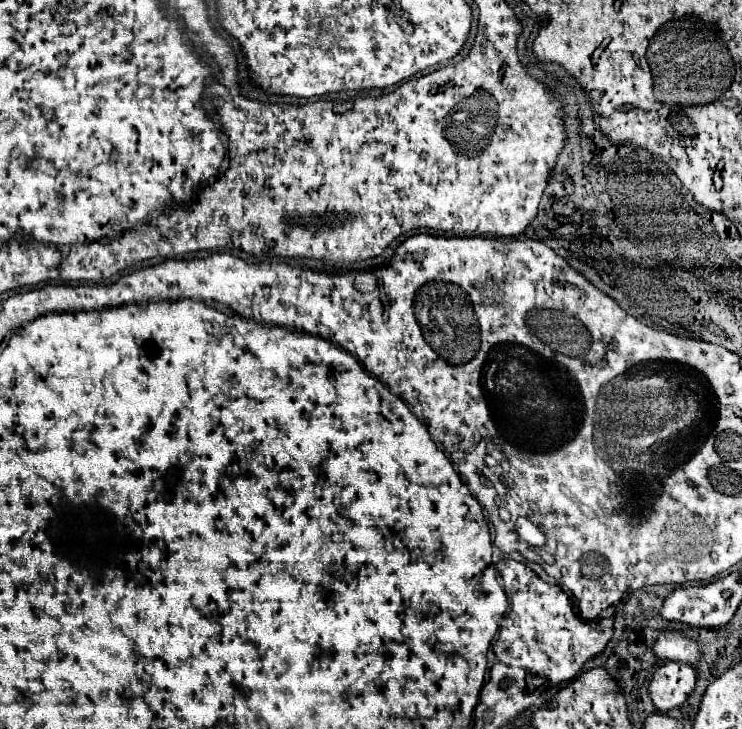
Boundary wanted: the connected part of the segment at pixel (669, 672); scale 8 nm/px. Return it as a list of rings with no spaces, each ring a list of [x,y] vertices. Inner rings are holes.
[[[666,663],[662,665],[650,685],[648,685],[648,695],[658,707],[658,711],[670,711],[674,707],[680,707],[686,697],[694,691],[696,687],[696,671],[690,665],[682,663]]]

